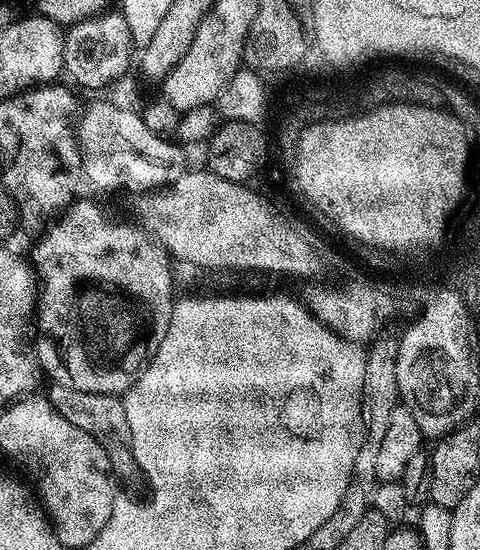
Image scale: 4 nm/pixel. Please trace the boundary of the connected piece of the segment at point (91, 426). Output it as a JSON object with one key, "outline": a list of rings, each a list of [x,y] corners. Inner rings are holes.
{"outline":[[[49,382],[46,394],[50,405],[70,421],[70,425],[78,425],[82,433],[90,433],[102,449],[110,457],[112,474],[121,484],[132,483],[138,479],[138,468],[132,456],[132,446],[128,440],[128,426],[126,425],[126,411],[121,396],[106,393],[82,393],[82,389],[70,389],[70,385]]]}

